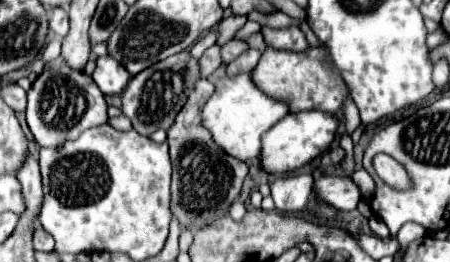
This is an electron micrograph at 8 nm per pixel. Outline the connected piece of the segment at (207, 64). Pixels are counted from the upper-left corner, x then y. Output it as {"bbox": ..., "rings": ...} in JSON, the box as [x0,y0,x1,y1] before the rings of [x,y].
{"bbox":[200,44,222,78],"rings":[[[214,44],[210,46],[202,58],[200,58],[200,64],[202,64],[202,76],[206,78],[208,72],[216,72],[220,66],[222,66],[222,56],[220,56],[220,44]]]}

